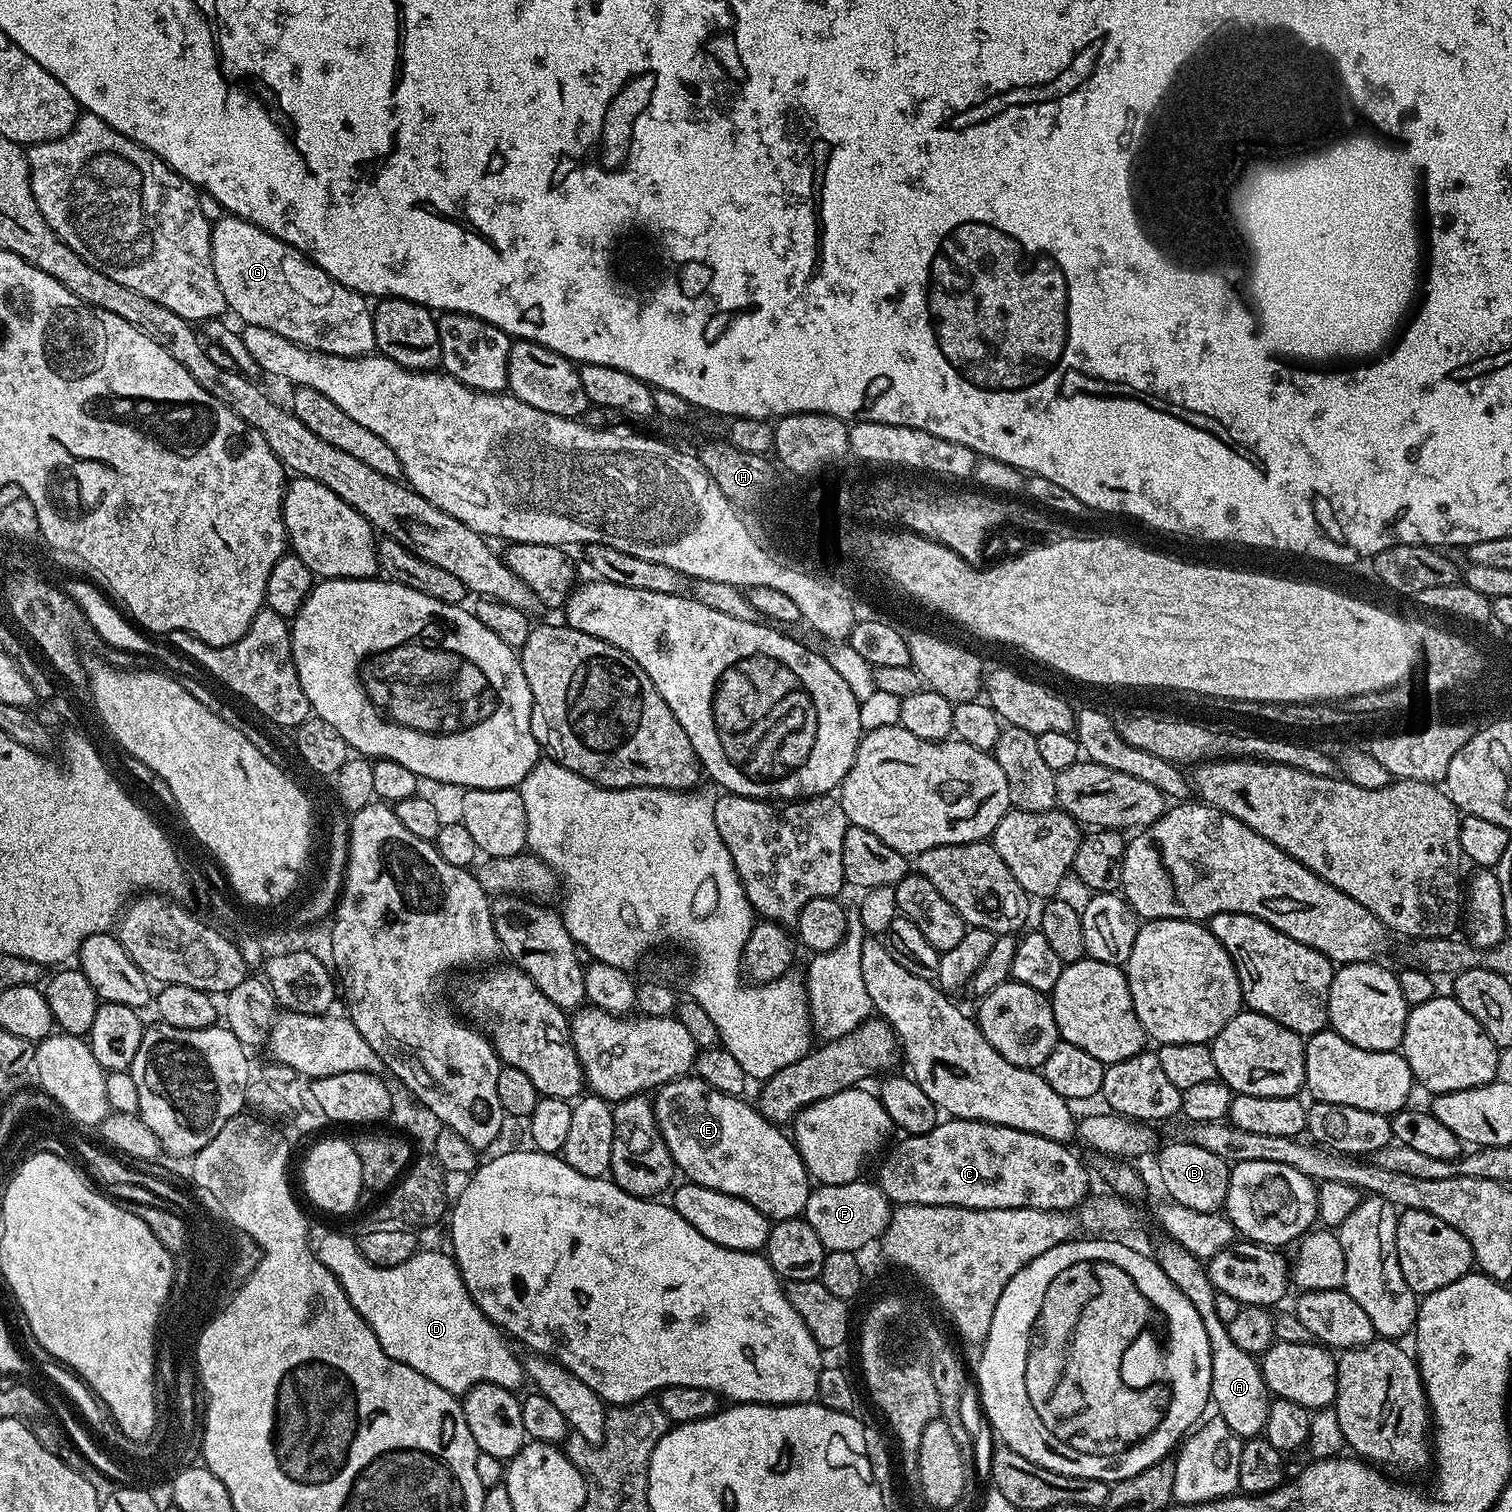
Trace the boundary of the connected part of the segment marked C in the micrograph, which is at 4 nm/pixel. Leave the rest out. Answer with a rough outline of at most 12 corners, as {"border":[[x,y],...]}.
{"border":[[948,1118],[887,1149],[893,1205],[1067,1212],[1067,1143]]}

